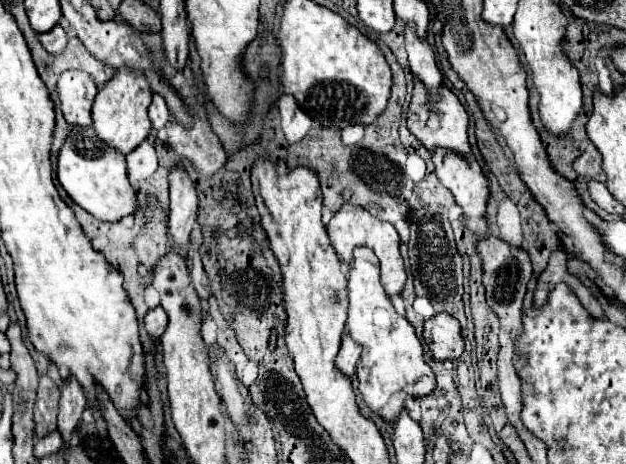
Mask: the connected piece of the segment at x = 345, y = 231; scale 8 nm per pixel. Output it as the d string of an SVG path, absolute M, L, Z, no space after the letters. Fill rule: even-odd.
M342 205L338 209L338 213L332 213L332 219L328 221L326 225L326 231L328 231L328 237L330 237L330 243L334 245L336 253L340 259L344 259L346 263L352 261L352 249L354 247L360 247L360 245L366 245L370 247L376 257L380 259L380 267L382 267L382 285L386 289L388 295L396 295L402 291L404 283L406 283L406 271L404 271L404 261L402 261L402 255L400 255L400 237L398 237L398 231L392 227L392 223L388 221L382 221L378 217L374 217L370 211L366 211L364 207L358 207L358 205Z

